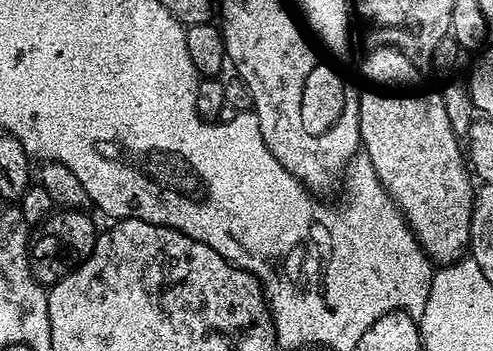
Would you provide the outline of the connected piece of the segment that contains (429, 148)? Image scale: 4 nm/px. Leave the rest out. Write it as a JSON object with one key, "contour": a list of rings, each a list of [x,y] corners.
{"contour":[[[380,46],[370,51],[360,66],[360,78],[364,81],[364,87],[361,85],[358,90],[360,144],[363,153],[370,156],[370,164],[374,164],[378,180],[396,201],[397,208],[404,214],[404,219],[408,221],[408,226],[425,254],[436,264],[457,262],[465,257],[472,241],[474,178],[461,139],[454,134],[450,119],[446,116],[442,94],[436,90],[427,90],[420,83],[421,71],[414,68],[403,49],[395,49]]]}

